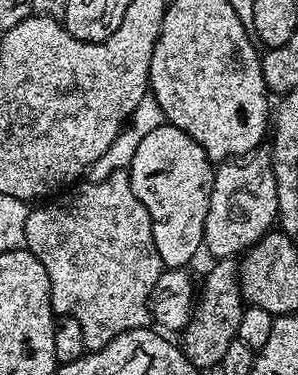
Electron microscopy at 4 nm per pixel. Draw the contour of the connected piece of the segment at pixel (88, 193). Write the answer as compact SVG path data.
M127 172L114 173L101 181L89 180L88 185L84 184L77 184L37 204L29 212L24 245L38 259L38 263L46 267L53 310L63 311L67 316L78 319L85 350L91 351L106 347L110 339L126 331L142 329L149 324L150 291L154 291L154 283L158 283L162 266L158 247L154 247L150 211L146 211L138 195L134 195Z

